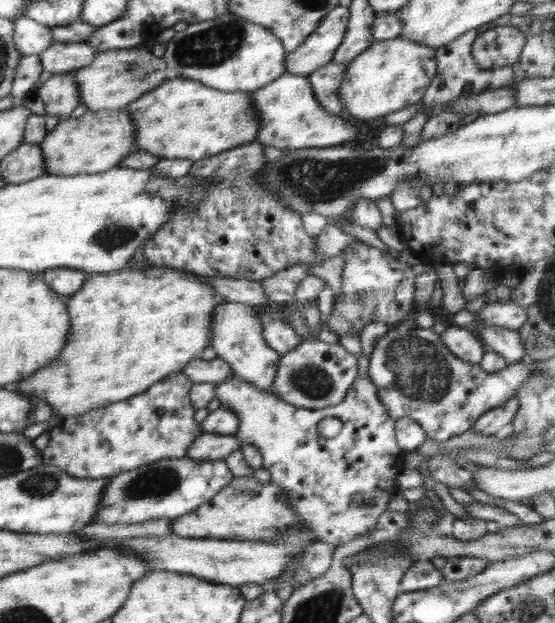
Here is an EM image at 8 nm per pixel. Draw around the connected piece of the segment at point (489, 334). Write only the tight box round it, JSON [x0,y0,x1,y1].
[475,322,527,364]

